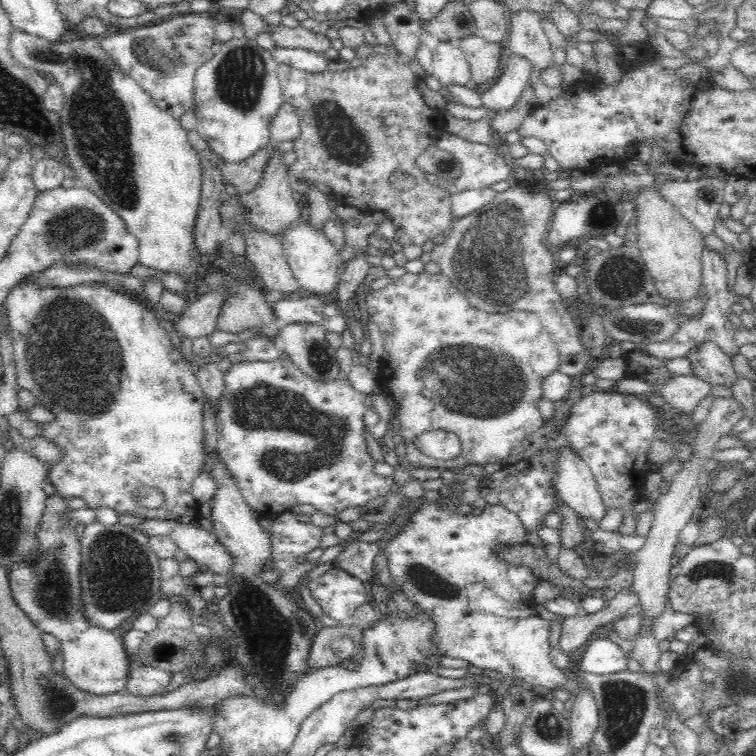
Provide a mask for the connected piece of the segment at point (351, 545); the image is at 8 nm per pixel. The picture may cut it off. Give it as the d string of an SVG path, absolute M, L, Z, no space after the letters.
M353 541L345 544L344 550L339 553L332 565L343 566L352 576L366 583L374 576L372 564L380 554L378 542Z

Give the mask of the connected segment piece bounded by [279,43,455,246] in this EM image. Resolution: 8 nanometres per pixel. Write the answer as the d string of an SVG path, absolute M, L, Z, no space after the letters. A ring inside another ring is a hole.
M379 43L374 44L373 52L371 52L364 62L359 67L351 67L345 71L324 71L321 73L308 72L307 70L302 70L296 68L287 62L279 63L279 79L281 80L281 89L283 90L283 102L292 105L294 111L300 118L301 122L301 133L300 136L294 141L293 151L296 152L297 159L295 163L288 167L290 170L290 177L293 179L299 177L307 177L317 181L318 183L327 184L330 190L339 198L339 202L345 205L356 205L360 208L361 212L371 212L376 210L381 210L386 213L387 219L390 220L392 225L394 225L394 239L392 241L398 242L402 246L422 246L426 244L428 240L436 238L438 234L442 234L444 230L453 226L454 218L452 218L452 213L450 213L451 208L451 196L447 190L439 188L436 184L432 185L427 177L427 172L424 171L417 163L417 158L428 148L432 147L435 140L440 136L440 114L444 110L439 108L428 107L421 98L420 94L417 92L416 78L417 76L410 71L410 67L407 64L406 57L403 56L395 47L387 47L385 45L380 45ZM395 170L409 173L416 179L416 184L408 189L407 191L398 191L393 189L389 184L389 175Z

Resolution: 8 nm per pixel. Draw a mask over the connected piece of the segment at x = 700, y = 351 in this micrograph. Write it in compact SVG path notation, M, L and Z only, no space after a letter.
M702 340L696 347L691 348L687 360L695 370L697 378L704 379L712 384L730 384L737 374L733 370L731 358L718 341Z

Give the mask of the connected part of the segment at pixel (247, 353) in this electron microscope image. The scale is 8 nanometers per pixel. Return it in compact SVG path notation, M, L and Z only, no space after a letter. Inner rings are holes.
M26 279L6 300L12 325L16 382L54 413L52 422L38 424L36 436L58 447L56 460L46 462L45 482L52 484L54 494L64 501L82 498L92 510L112 508L118 516L138 520L162 518L200 527L201 503L195 499L192 485L206 468L208 452L202 421L205 394L198 374L204 366L219 366L222 360L228 360L233 366L269 362L284 354L282 346L262 338L250 338L242 340L242 350L234 354L222 354L218 347L212 346L214 350L210 353L194 353L194 358L188 360L160 327L160 317L151 307L132 300L122 290L100 284L35 290L30 279ZM140 484L157 486L166 495L166 504L156 510L136 507L129 493Z

